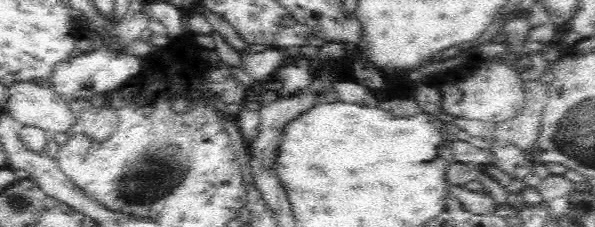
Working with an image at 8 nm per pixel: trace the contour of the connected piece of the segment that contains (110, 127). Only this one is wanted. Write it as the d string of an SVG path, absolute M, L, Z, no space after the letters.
M111 105L86 106L77 111L77 120L71 133L86 134L91 142L103 142L116 133L118 126L118 114Z

